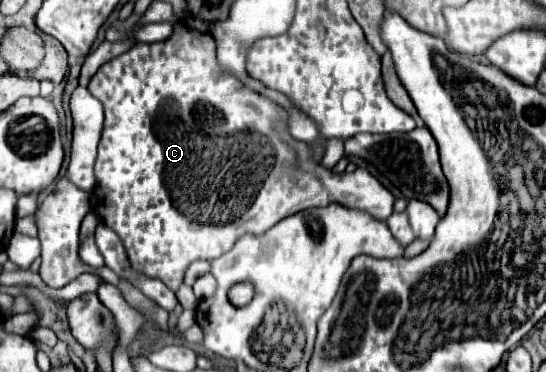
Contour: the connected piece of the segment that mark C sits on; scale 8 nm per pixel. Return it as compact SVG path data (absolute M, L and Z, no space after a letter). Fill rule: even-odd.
M177 25L173 35L167 41L151 43L151 45L145 45L145 43L133 45L127 53L111 59L99 67L99 71L89 81L89 91L105 107L105 123L103 123L99 153L97 153L97 161L95 161L95 181L97 183L91 193L91 211L95 215L99 215L101 221L119 235L133 271L149 277L149 279L161 279L173 291L177 291L177 287L183 283L183 273L189 267L189 263L193 263L195 259L207 259L207 261L217 259L219 255L227 253L233 247L233 243L235 243L235 239L239 239L239 235L263 233L263 231L271 229L275 223L279 223L281 219L295 215L303 209L327 207L329 203L339 203L343 207L367 211L373 219L379 219L379 221L385 221L393 213L393 195L373 175L369 175L369 171L355 169L353 173L331 175L321 165L313 163L311 159L307 159L307 157L303 159L303 155L297 155L295 151L309 151L309 147L305 143L299 143L289 137L287 113L279 105L275 105L269 99L257 95L255 91L243 87L237 79L231 79L231 75L223 75L223 71L219 71L219 67L215 67L215 41L211 39L211 35Z

